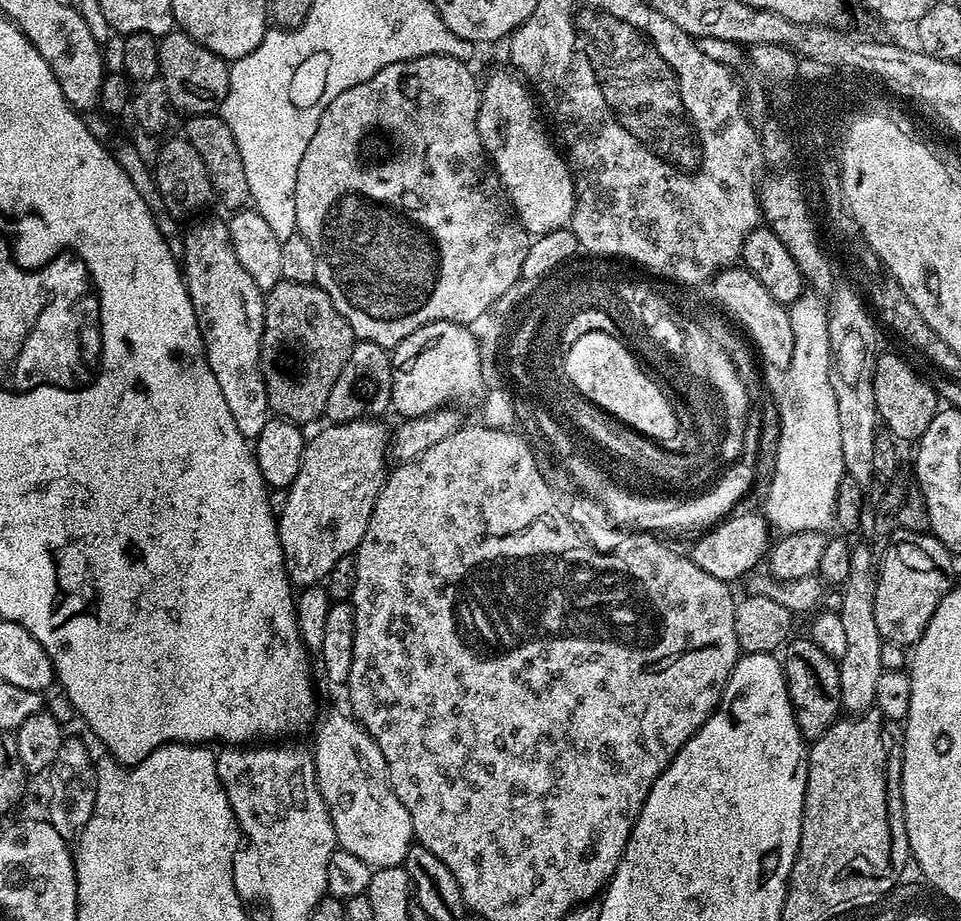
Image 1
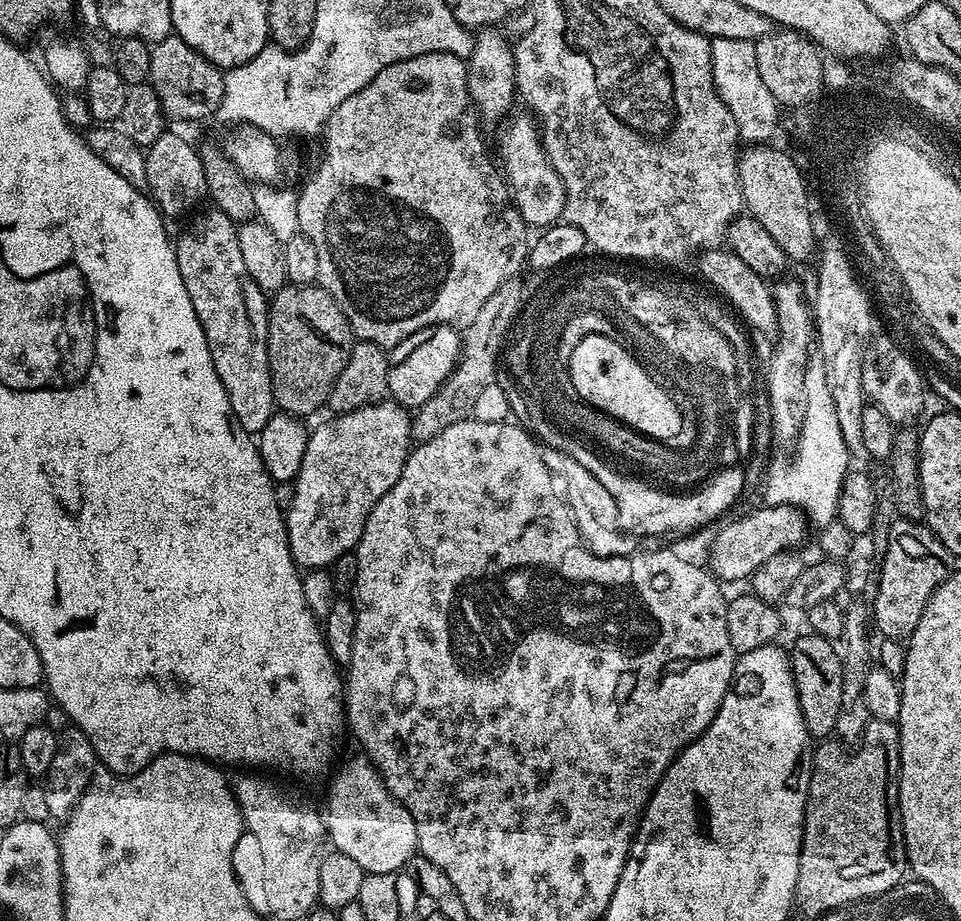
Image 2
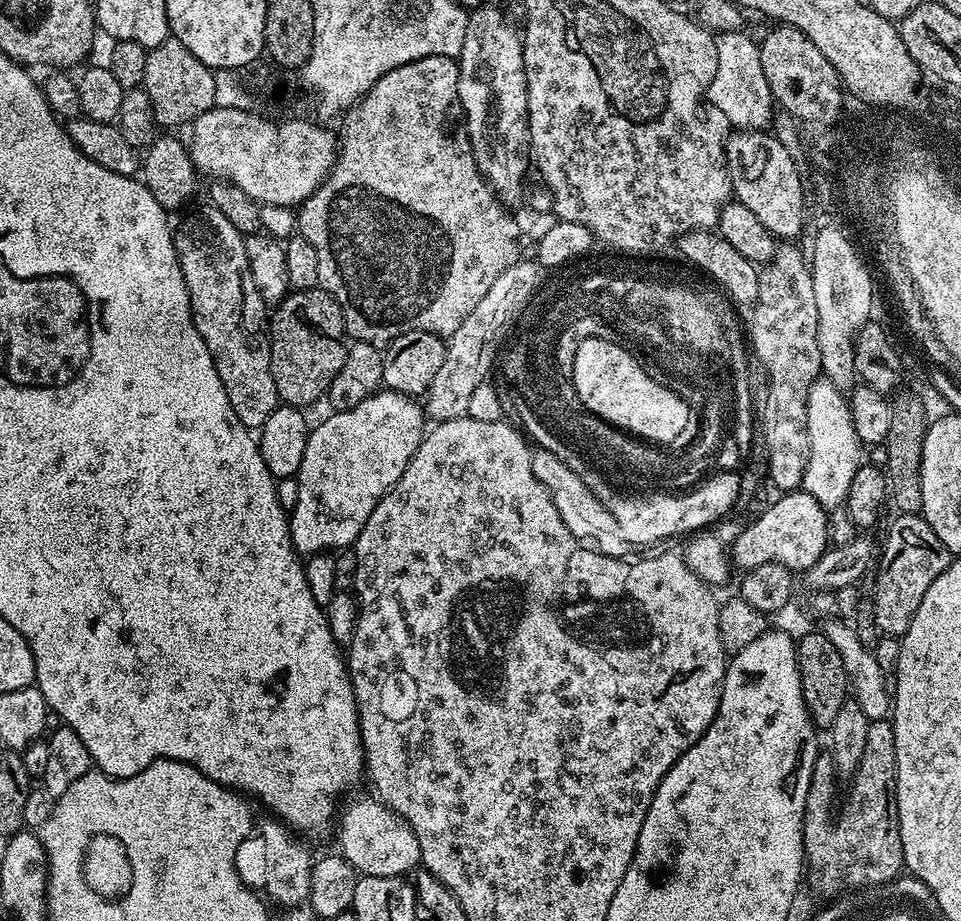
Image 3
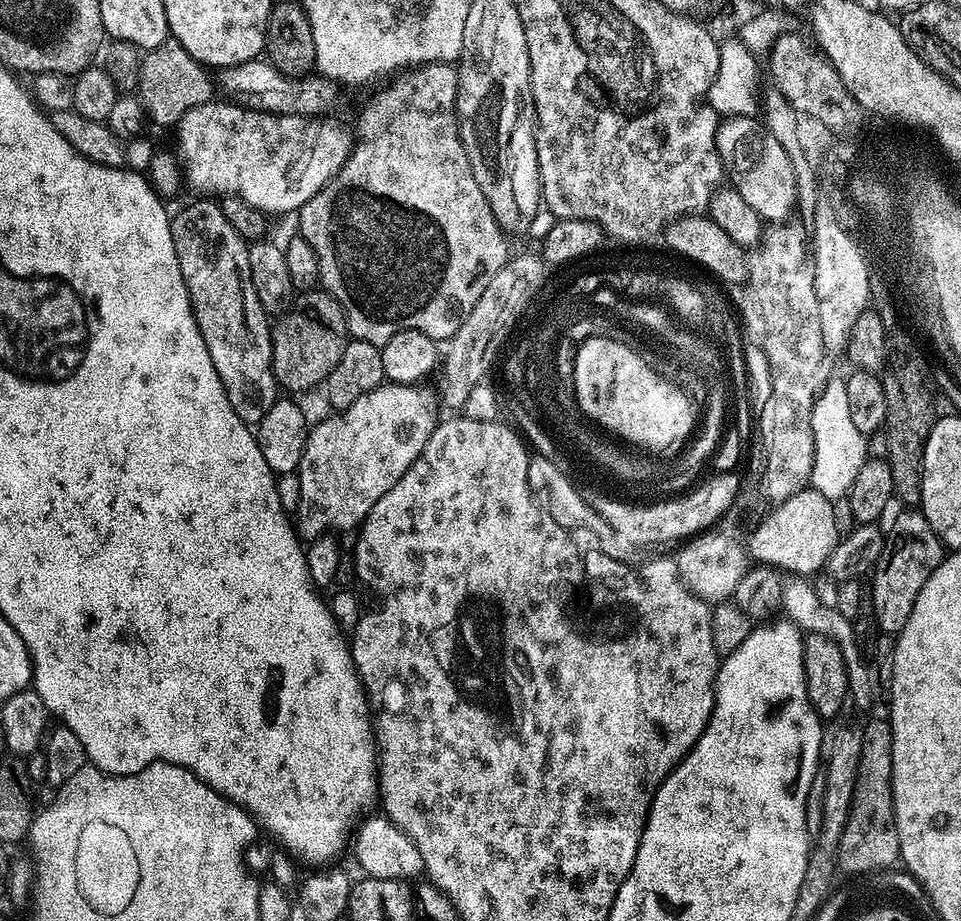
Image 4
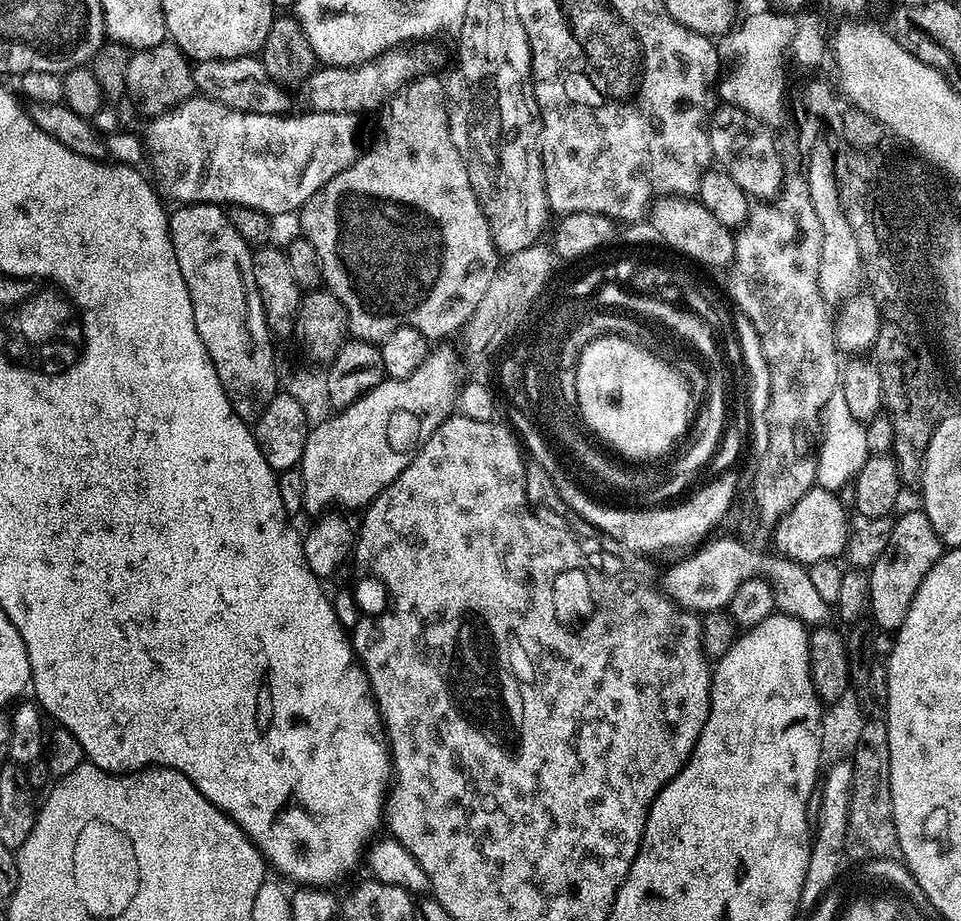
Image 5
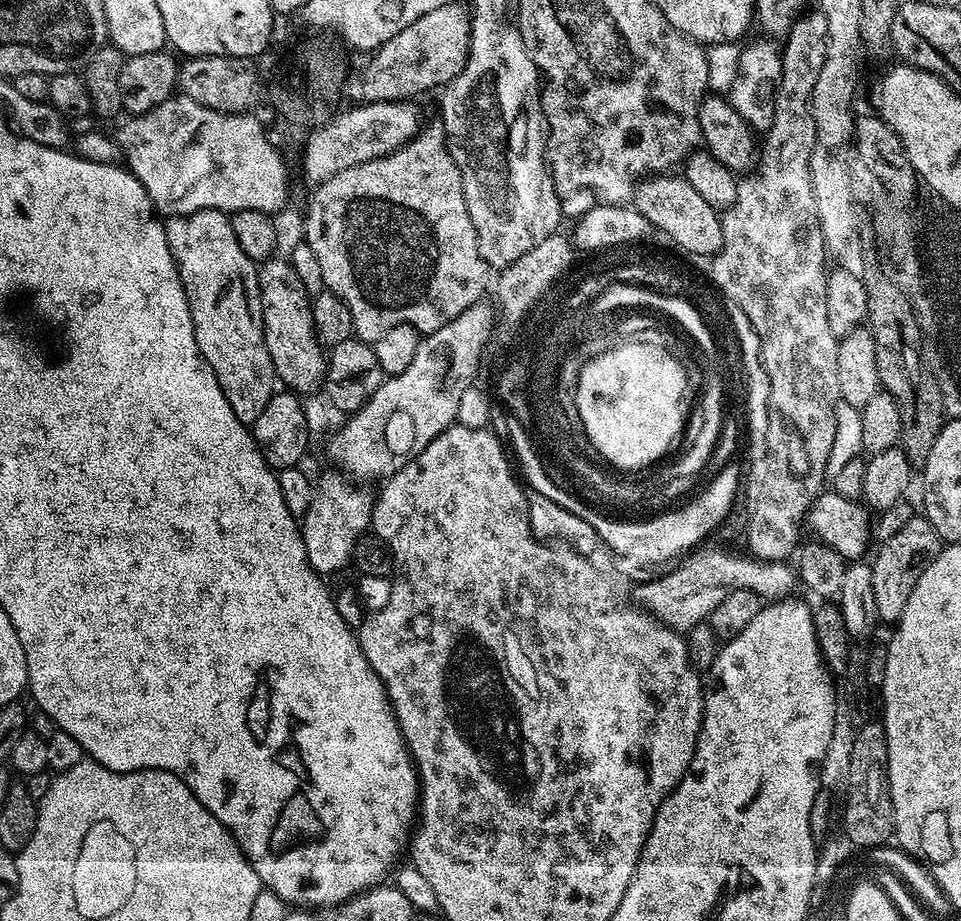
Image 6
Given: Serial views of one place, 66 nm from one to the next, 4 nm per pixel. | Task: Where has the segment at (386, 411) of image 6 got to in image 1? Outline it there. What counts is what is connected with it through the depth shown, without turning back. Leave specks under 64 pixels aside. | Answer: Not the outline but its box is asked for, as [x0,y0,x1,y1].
[278,419,390,590]

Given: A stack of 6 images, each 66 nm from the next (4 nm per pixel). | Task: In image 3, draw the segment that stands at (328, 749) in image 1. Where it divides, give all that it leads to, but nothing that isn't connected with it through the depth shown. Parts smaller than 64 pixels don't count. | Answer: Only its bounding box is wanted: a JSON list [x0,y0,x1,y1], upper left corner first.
[338,795,420,876]

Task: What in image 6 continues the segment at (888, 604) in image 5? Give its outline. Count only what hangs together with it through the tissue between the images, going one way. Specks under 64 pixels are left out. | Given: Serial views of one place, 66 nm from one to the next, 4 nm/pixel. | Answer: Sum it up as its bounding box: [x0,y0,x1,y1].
[871,514,942,625]

